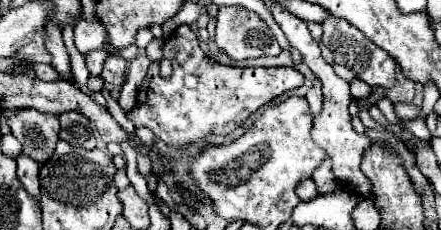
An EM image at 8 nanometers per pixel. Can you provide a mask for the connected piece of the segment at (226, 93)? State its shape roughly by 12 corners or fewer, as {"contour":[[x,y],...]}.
{"contour":[[189,25],[165,41],[127,117],[171,147],[231,135],[305,83],[293,67],[239,69]]}

